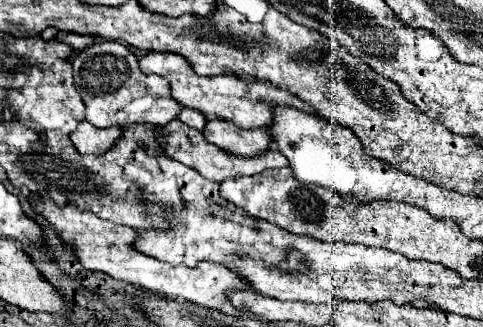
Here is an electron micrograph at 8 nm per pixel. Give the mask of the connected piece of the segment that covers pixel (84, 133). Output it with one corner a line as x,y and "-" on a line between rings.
81,122
75,132
71,132
71,142
79,154
93,154
93,156
103,156
119,138
123,136
121,126
113,128
93,128
89,122

